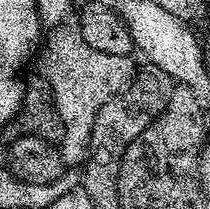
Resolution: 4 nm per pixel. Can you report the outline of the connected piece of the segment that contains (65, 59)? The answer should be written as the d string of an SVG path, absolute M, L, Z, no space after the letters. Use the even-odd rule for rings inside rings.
M65 21L51 28L43 40L42 51L43 47L44 68L42 68L42 74L44 78L50 81L52 92L57 101L65 101L64 99L96 99L95 101L113 99L118 92L123 91L132 82L134 74L133 56L102 53L102 49L90 49L90 45L86 45L86 37L82 37L79 22Z

